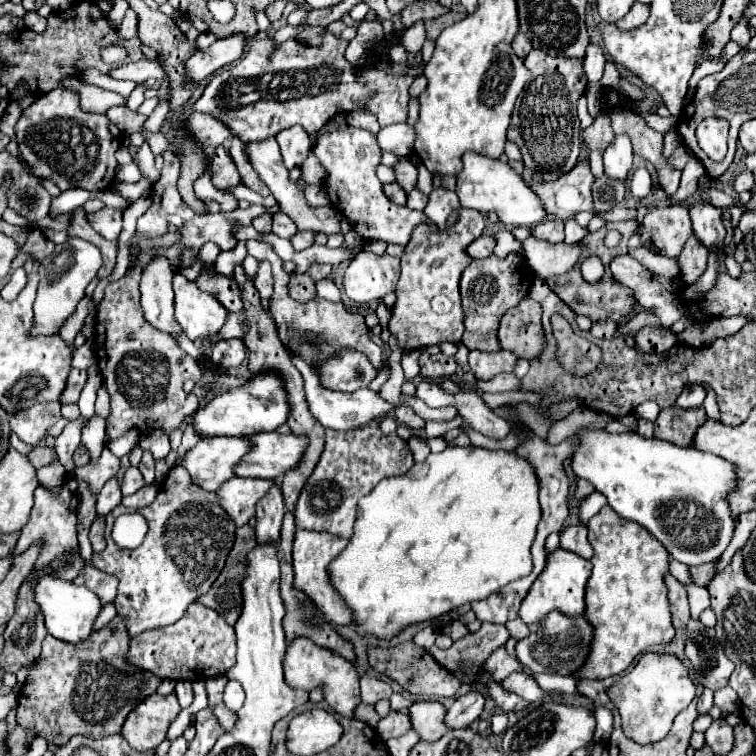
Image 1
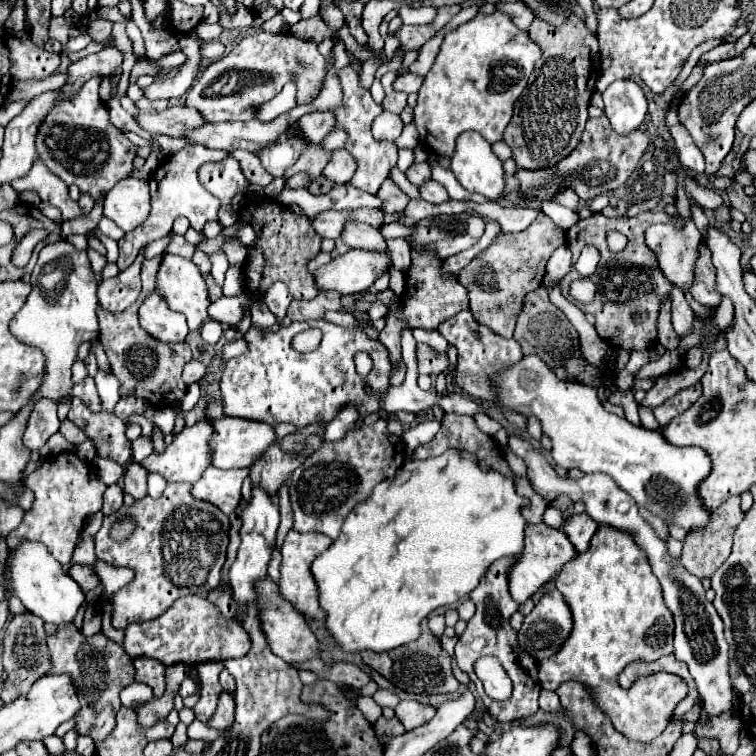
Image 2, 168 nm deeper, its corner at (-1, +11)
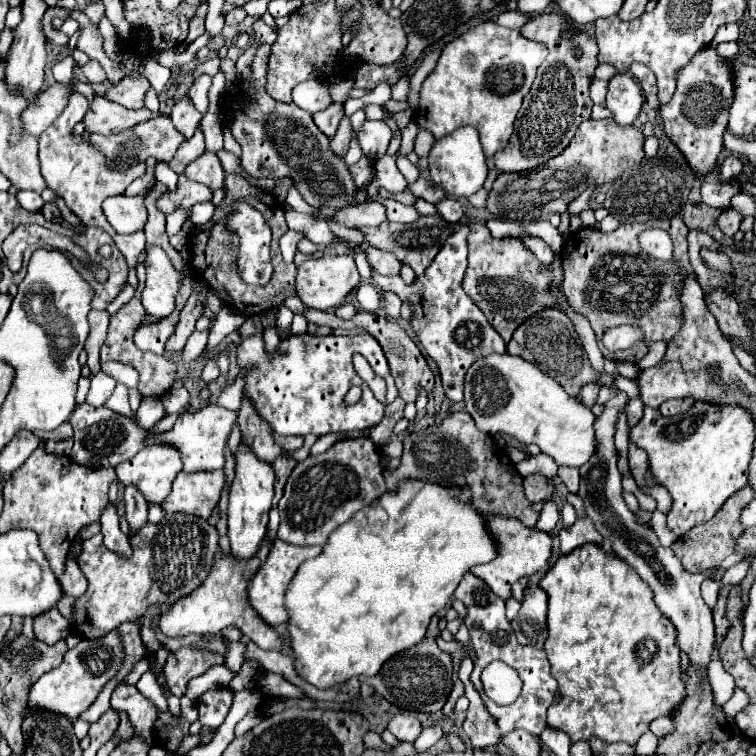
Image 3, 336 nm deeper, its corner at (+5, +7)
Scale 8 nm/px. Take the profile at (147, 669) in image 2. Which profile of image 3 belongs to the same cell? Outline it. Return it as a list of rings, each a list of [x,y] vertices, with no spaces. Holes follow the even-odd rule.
[[[121,684],[113,691],[110,704],[114,710],[128,714],[135,736],[143,736],[149,744],[153,744],[153,726],[157,720],[157,708],[153,702],[143,698],[135,686]]]

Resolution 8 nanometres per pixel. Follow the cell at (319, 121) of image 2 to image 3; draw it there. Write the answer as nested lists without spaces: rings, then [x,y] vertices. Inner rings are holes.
[[[331,104],[327,110],[321,110],[321,112],[313,114],[313,120],[321,128],[321,132],[325,132],[329,138],[333,138],[343,114],[345,114],[343,104]]]

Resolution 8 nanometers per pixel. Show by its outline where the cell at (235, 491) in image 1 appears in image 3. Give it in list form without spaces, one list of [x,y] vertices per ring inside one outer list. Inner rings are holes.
[[[223,470],[213,472],[179,472],[173,480],[171,494],[163,500],[165,514],[183,512],[199,518],[209,518],[219,502],[221,488],[225,486]]]

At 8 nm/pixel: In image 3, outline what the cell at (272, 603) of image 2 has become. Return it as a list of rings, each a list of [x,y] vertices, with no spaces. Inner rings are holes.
[[[265,535],[261,547],[251,560],[237,560],[233,554],[223,554],[221,550],[215,554],[213,566],[205,578],[205,582],[195,588],[191,594],[179,598],[173,602],[157,620],[157,628],[165,636],[187,636],[187,634],[219,634],[227,626],[237,626],[251,642],[255,642],[263,650],[281,650],[283,642],[279,634],[269,628],[267,624],[261,624],[261,618],[257,618],[257,612],[249,608],[249,600],[245,596],[247,580],[253,576],[253,572],[264,564],[270,552],[270,543]]]

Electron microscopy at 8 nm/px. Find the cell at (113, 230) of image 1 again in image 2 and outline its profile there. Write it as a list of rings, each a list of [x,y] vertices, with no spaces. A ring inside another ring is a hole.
[[[125,178],[117,182],[105,198],[103,216],[113,220],[123,232],[135,230],[149,216],[149,186],[147,180]]]

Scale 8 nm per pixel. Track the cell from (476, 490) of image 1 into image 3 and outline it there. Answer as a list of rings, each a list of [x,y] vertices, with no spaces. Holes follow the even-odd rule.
[[[407,480],[397,492],[385,492],[379,498],[379,506],[389,514],[385,524],[369,526],[365,512],[357,512],[329,536],[317,558],[305,560],[297,568],[285,590],[295,670],[321,690],[341,686],[353,676],[375,676],[393,654],[415,646],[425,636],[431,616],[447,606],[461,576],[471,566],[489,562],[495,554],[493,538],[485,528],[481,512],[465,496],[453,496],[445,488]]]

